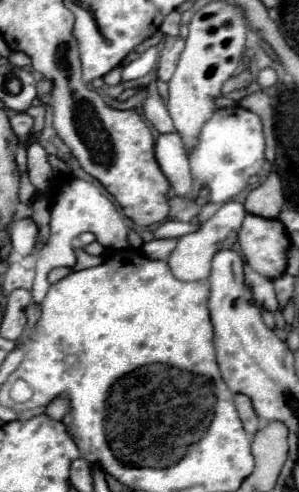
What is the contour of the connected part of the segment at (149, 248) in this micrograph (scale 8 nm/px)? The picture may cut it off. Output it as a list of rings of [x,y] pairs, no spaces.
[[[153,239],[153,241],[149,241],[149,243],[143,243],[141,251],[143,251],[149,259],[159,261],[159,259],[167,259],[169,253],[175,249],[175,245],[177,245],[177,239]]]

